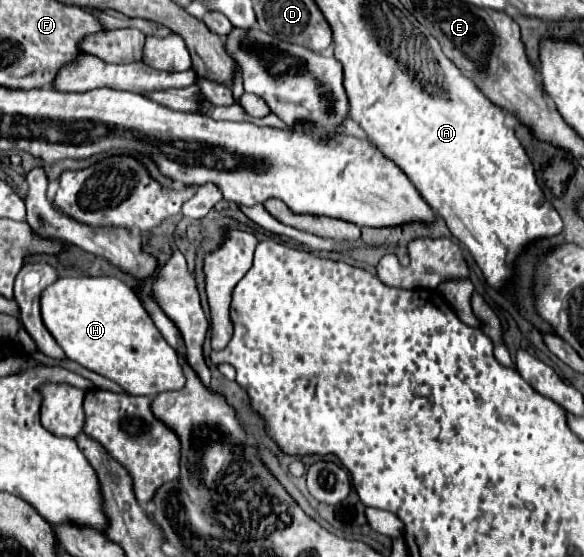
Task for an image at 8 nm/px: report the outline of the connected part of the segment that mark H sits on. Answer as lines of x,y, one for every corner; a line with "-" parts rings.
61,277
57,279
57,283
43,289
39,301
41,319
47,331
55,337
57,345
65,351
65,355
85,369
115,381
129,395
155,397
161,391
177,391
185,385
183,371
177,363
177,353
167,345
133,289
117,277

